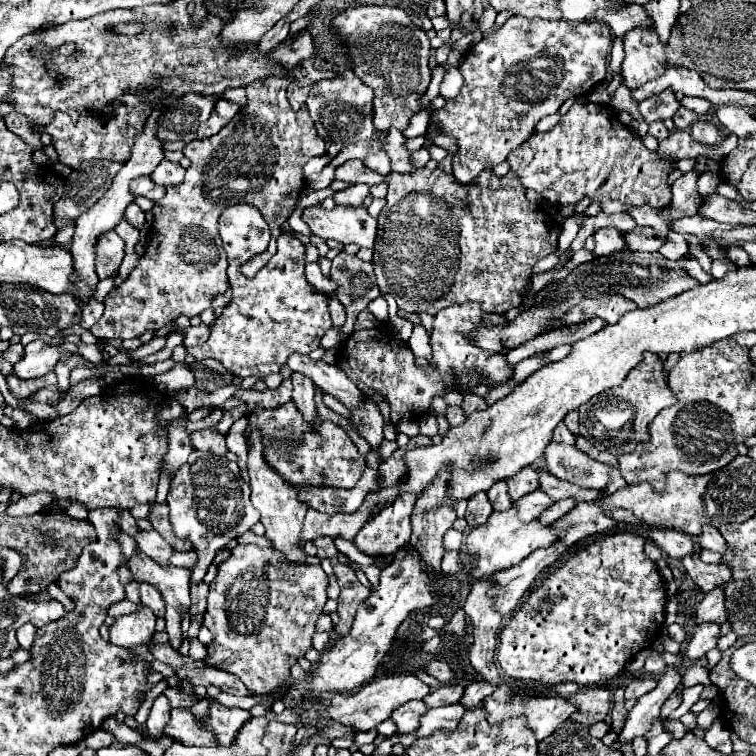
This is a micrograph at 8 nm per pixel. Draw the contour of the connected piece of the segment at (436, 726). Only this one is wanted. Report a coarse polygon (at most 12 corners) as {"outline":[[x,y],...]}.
{"outline":[[441,706],[421,716],[417,736],[453,730],[465,708]]}

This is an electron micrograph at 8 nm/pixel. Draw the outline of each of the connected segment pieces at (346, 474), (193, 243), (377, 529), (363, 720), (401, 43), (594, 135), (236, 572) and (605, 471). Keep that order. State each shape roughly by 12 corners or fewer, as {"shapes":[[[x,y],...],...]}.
{"shapes":[[[293,400],[257,408],[267,466],[297,492],[353,488],[365,458],[339,424]],[[259,78],[183,148],[97,338],[139,338],[229,288],[217,218],[261,210],[271,242],[327,154],[290,78]],[[397,498],[353,544],[391,556],[409,544],[413,498]],[[387,676],[331,696],[331,720],[371,730],[431,692],[417,676]],[[389,6],[331,20],[373,88],[373,126],[407,130],[431,82],[431,46]],[[581,96],[513,154],[553,204],[665,206],[671,164]],[[235,546],[209,588],[205,666],[281,692],[313,648],[321,566]],[[551,442],[551,474],[581,488],[603,490],[611,464],[577,446]]]}

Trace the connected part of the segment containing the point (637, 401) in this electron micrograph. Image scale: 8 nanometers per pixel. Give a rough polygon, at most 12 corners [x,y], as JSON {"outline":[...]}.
{"outline":[[653,352],[615,388],[635,410],[635,434],[675,400]]}

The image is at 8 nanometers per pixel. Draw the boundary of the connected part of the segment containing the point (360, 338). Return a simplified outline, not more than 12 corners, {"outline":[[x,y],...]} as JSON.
{"outline":[[477,302],[441,310],[431,360],[385,324],[355,330],[337,368],[417,420],[447,390],[505,386],[507,352],[471,330],[507,326]]}

